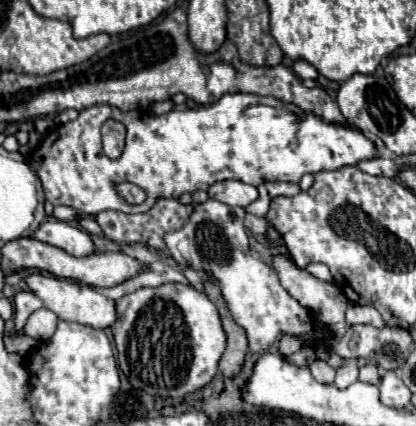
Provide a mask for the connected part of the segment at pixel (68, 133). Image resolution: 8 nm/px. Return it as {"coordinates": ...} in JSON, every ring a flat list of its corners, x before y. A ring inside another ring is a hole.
{"coordinates":[[225,94,219,102,197,108,197,110,171,110,163,116,151,116,139,110,121,112,119,108,97,104,79,112,79,118,59,126,53,134,47,134,39,144,37,152,33,150,29,164,37,172,45,198,53,206,71,206,83,214,95,216,103,210,119,210,127,214,147,212,159,198,179,198,181,194,191,194,197,190,207,190,211,184,221,180,241,180,251,186,261,182,299,182,303,174,317,174,321,170,337,170,343,166,355,166,361,160,371,160,379,156,377,144,373,138,365,136,363,130,347,124,325,122,317,114,303,112,295,104,281,102,273,96,257,94],[107,118,117,118,127,128,127,144,119,160,111,160,103,154,101,148,101,124],[117,182,133,182,147,192,147,200,139,206,129,206,117,192]]}

